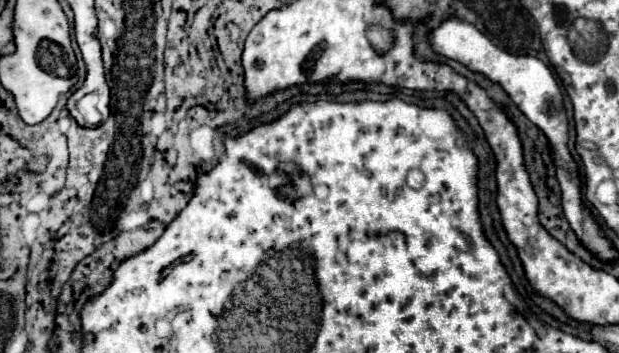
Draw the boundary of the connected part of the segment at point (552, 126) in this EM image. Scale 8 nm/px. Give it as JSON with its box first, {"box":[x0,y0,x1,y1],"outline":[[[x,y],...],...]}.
{"box":[429,17,591,239],"outline":[[[445,17],[437,29],[429,31],[429,45],[437,55],[443,55],[447,59],[453,59],[467,69],[485,75],[493,83],[501,85],[507,95],[513,99],[513,103],[523,111],[523,115],[535,123],[549,139],[551,145],[551,157],[555,161],[555,173],[561,187],[561,207],[563,213],[575,231],[577,239],[583,239],[583,219],[585,215],[591,215],[589,209],[583,205],[581,199],[581,179],[579,179],[579,165],[571,157],[567,141],[569,141],[569,121],[563,107],[563,95],[561,89],[551,73],[551,69],[537,57],[531,55],[509,55],[507,51],[495,47],[475,25],[467,25],[467,21],[459,21],[459,17]]]}

